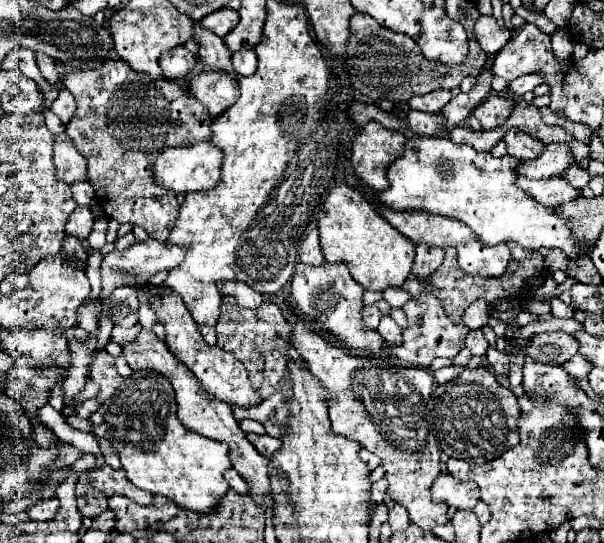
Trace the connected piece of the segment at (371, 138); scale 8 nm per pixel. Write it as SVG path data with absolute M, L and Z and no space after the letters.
M367 122L355 136L351 164L365 186L373 190L387 188L385 170L403 152L405 136Z

